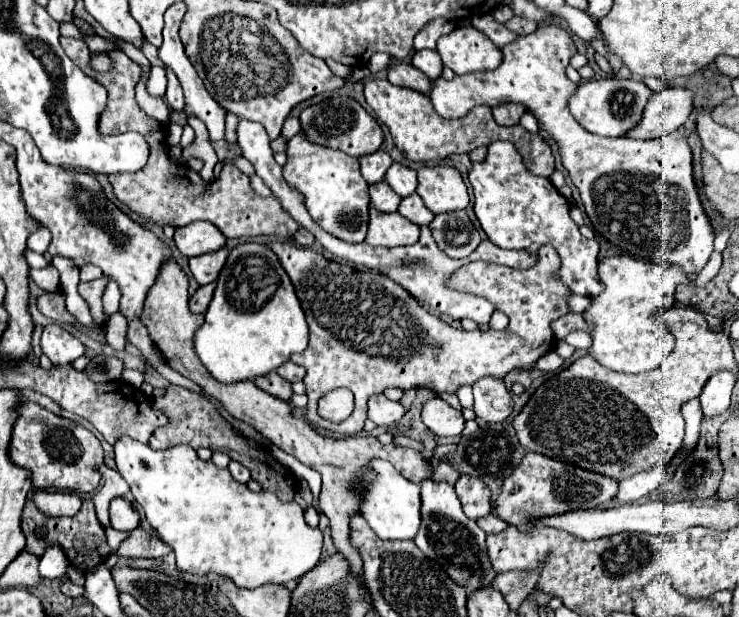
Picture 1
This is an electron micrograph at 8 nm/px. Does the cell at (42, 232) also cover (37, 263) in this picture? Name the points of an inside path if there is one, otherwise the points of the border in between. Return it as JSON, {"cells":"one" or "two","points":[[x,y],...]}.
{"cells":"two","points":[[27,248],[31,249],[32,251],[35,251],[36,253],[47,255]]}

